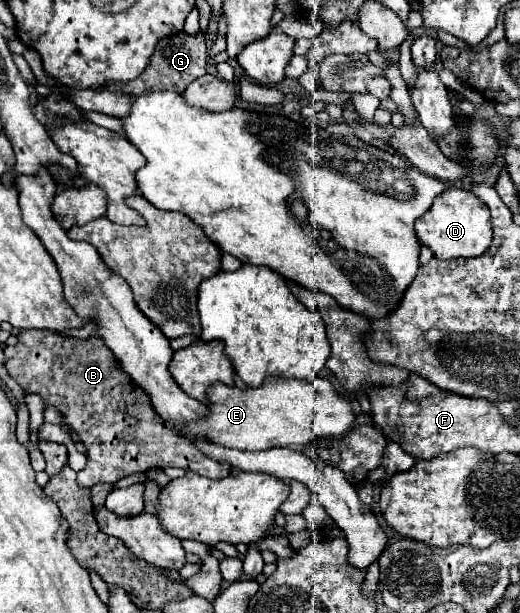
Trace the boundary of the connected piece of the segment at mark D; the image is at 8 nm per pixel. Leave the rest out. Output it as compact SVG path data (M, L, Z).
M447 187L439 197L435 197L431 209L415 221L417 239L427 245L437 259L453 257L479 257L485 253L493 241L493 227L489 217L489 207L473 193L461 187Z

